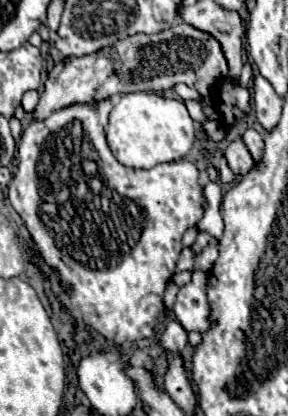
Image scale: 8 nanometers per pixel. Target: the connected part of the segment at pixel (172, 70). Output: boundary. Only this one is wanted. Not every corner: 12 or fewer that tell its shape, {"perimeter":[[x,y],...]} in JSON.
{"perimeter":[[180,22],[134,34],[46,78],[34,116],[228,76],[212,34]]}

